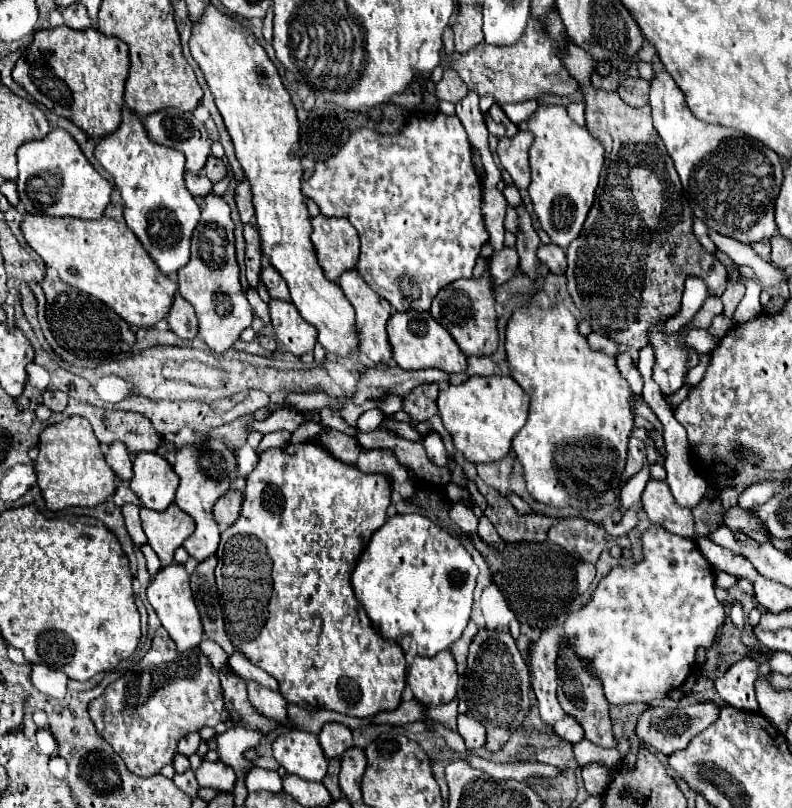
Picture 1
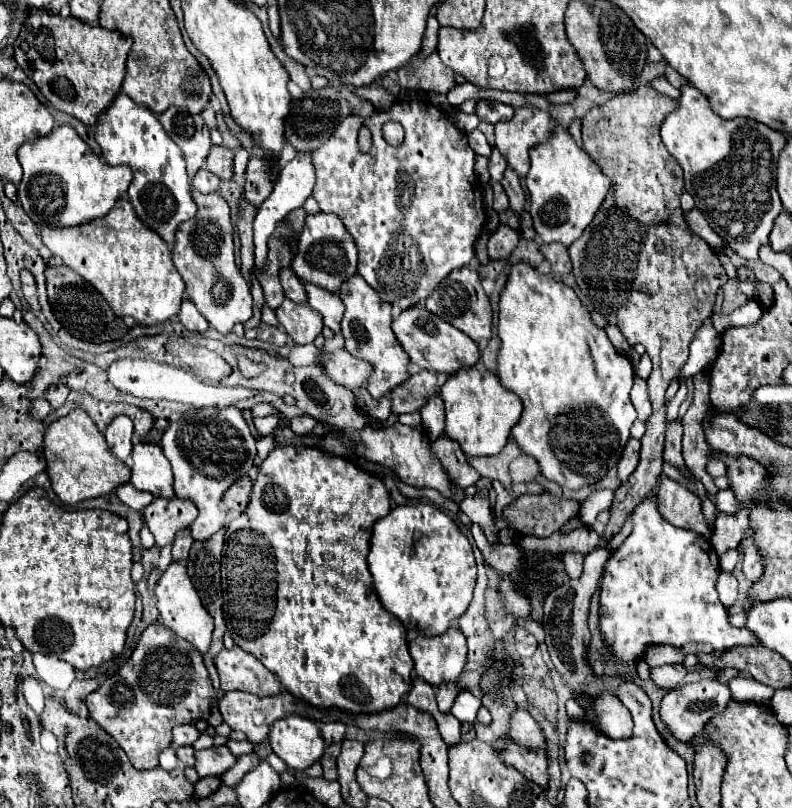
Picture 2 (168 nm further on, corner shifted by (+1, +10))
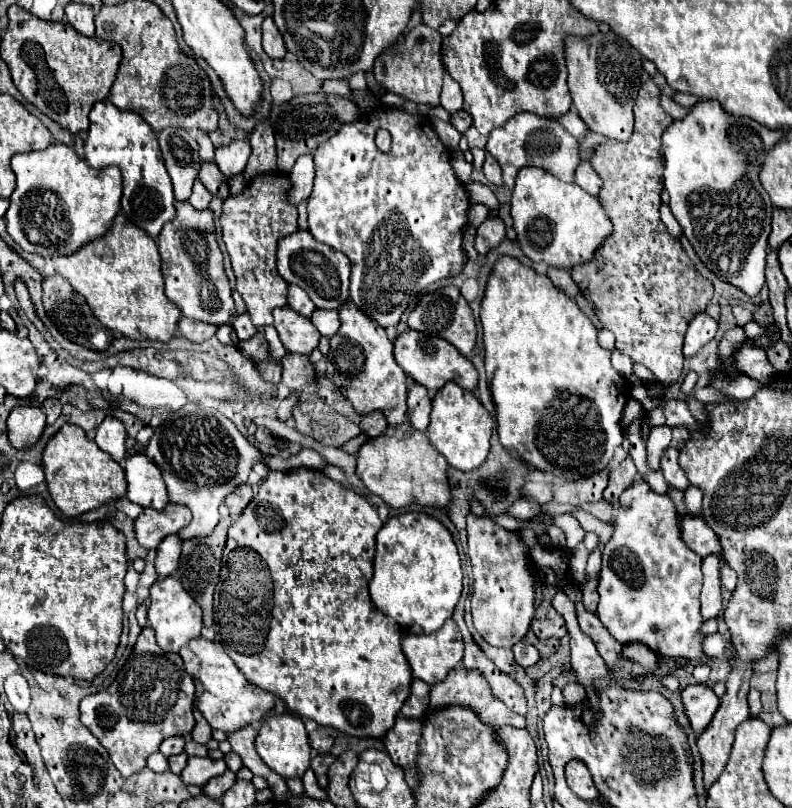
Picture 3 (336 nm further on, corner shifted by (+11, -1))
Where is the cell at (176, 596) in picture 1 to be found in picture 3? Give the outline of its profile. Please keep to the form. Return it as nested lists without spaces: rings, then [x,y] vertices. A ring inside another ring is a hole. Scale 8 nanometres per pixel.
[[[165,577],[165,579],[155,581],[155,585],[151,587],[151,595],[149,595],[149,615],[147,617],[149,617],[149,625],[155,629],[159,647],[165,651],[179,653],[179,649],[187,645],[187,641],[201,637],[201,629],[203,629],[201,607],[189,597],[181,581],[175,577]]]

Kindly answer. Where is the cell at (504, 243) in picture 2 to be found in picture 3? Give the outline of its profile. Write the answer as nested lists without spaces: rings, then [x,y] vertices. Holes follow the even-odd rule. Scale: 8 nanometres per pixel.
[[[499,217],[487,219],[479,229],[475,237],[475,249],[479,255],[487,255],[491,249],[499,247],[499,243],[505,239],[505,225]]]

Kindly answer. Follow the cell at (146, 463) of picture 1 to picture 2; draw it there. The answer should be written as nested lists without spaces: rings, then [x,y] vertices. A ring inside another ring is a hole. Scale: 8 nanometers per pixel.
[[[139,442],[133,446],[133,476],[131,484],[137,490],[145,490],[153,496],[161,498],[173,498],[173,472],[169,466],[169,460],[165,458],[163,450],[157,444],[145,444]]]

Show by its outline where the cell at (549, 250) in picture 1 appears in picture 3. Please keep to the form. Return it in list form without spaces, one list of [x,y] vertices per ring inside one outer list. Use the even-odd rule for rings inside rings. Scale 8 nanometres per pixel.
[[[549,267],[547,277],[549,277],[549,279],[553,281],[553,285],[555,285],[557,289],[561,289],[567,297],[575,297],[575,295],[579,293],[579,289],[577,289],[577,285],[573,283],[573,279],[571,279],[571,275],[569,275],[567,269],[555,269],[555,267]]]

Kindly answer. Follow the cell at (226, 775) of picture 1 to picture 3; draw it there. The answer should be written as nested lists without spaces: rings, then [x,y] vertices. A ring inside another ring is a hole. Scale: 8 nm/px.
[[[189,757],[187,767],[181,773],[181,779],[185,785],[199,785],[203,787],[209,779],[219,777],[221,773],[225,773],[227,765],[223,759],[215,761],[209,757]]]

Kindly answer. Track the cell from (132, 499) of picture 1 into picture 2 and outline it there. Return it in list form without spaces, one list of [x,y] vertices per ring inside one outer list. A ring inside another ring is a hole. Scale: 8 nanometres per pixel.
[[[131,482],[119,486],[115,492],[117,492],[117,496],[119,496],[119,500],[121,500],[123,504],[127,504],[127,506],[131,506],[131,508],[135,508],[135,510],[143,510],[143,508],[153,500],[153,494],[141,492],[141,490],[133,488]]]

